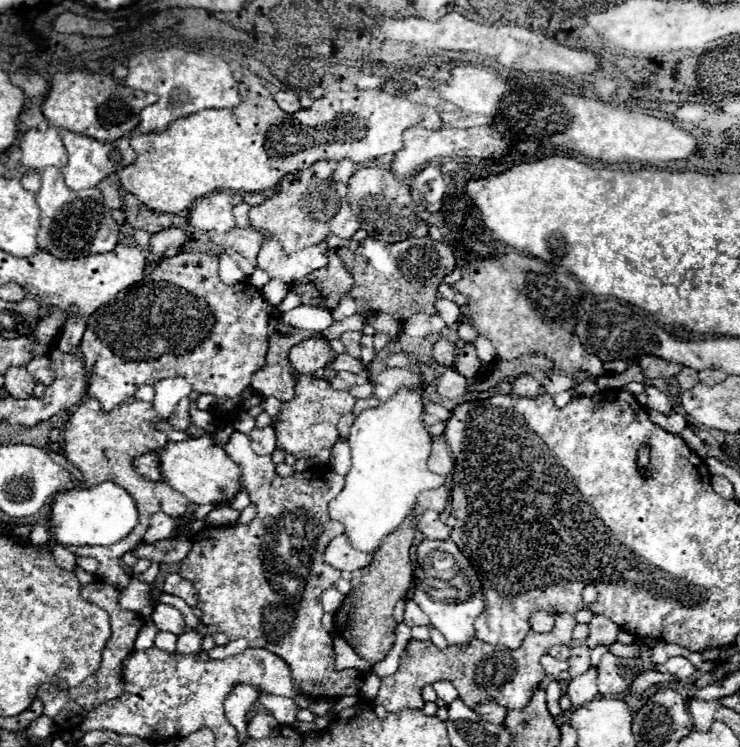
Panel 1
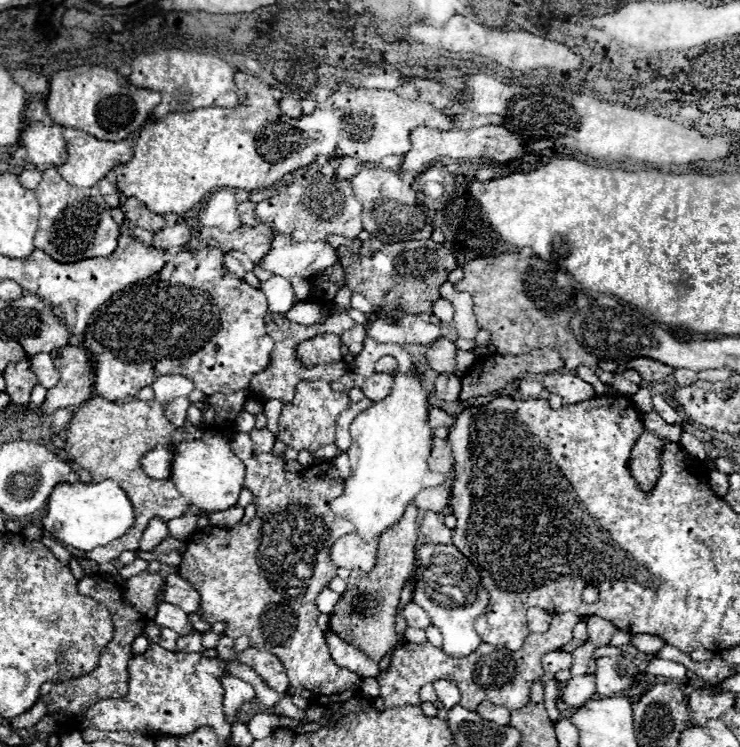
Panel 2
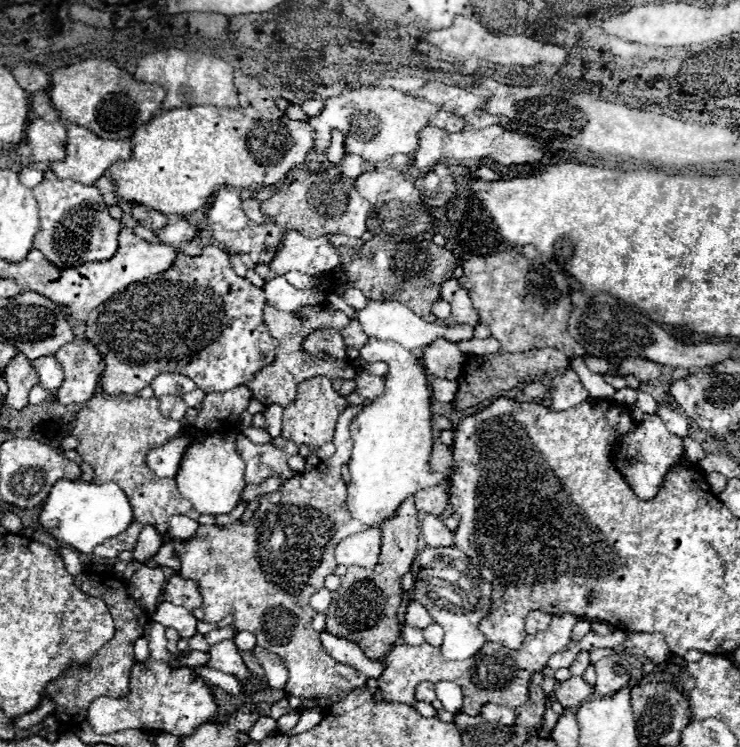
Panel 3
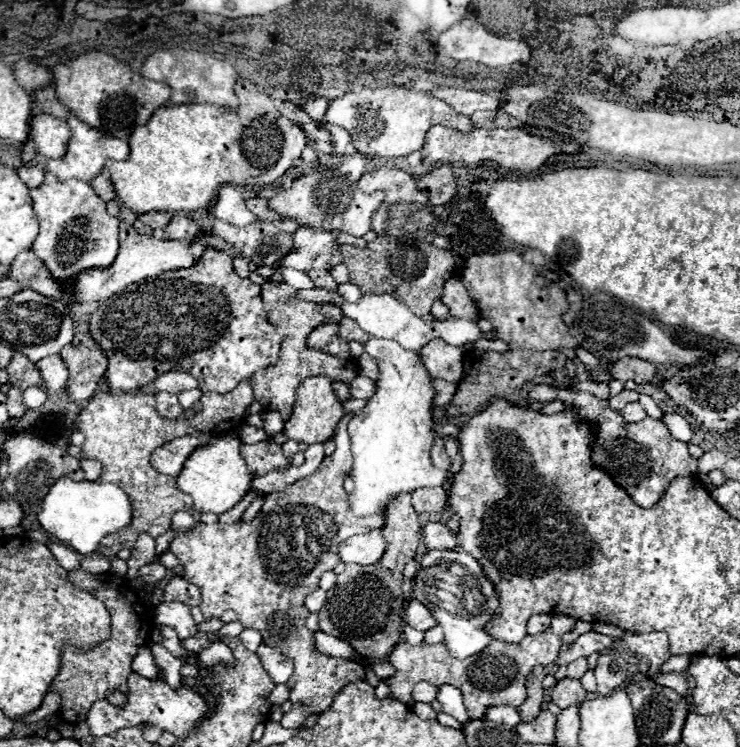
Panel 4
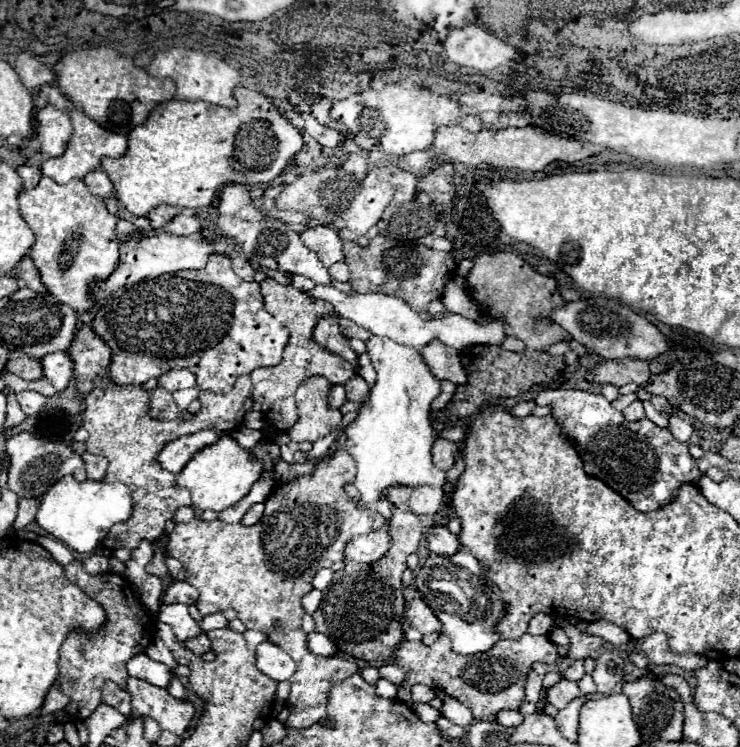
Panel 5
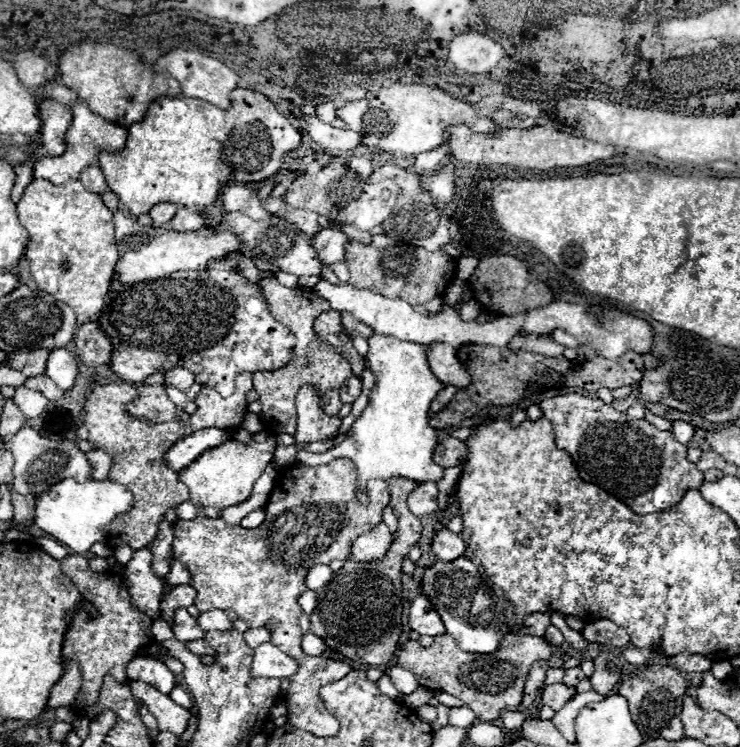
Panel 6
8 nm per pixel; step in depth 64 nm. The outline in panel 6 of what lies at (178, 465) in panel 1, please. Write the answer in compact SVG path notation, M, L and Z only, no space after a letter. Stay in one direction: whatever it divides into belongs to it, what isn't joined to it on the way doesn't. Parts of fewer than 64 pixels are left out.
M258 432L250 444L240 444L236 440L226 440L226 444L218 444L218 448L212 448L210 452L202 452L190 468L182 470L178 478L182 484L188 486L190 490L190 500L200 506L200 508L216 508L224 510L228 506L240 504L252 494L256 478L264 472L266 464L272 460L276 448L276 438L274 434L268 432Z

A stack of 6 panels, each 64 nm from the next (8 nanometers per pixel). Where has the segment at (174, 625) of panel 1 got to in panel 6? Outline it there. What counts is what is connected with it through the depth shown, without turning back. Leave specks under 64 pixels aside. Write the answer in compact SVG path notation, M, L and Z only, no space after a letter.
M178 608L176 610L176 614L174 614L174 626L172 628L174 628L176 638L182 640L182 642L190 642L190 640L204 638L204 630L196 622L196 618L188 614L186 608Z

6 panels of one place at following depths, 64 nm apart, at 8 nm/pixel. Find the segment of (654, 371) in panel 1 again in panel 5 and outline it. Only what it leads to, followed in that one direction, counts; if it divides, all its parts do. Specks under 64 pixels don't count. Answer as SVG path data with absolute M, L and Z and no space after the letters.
M628 356L620 360L606 360L598 364L590 374L590 382L598 384L614 384L614 386L624 386L624 384L646 384L650 380L650 364L646 360L638 360Z

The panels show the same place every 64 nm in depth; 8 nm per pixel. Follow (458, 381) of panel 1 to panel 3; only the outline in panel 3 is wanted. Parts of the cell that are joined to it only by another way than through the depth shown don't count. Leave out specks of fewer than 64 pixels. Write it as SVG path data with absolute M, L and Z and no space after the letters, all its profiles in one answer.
M434 378L432 380L432 396L438 402L454 402L456 392L458 392L456 380L446 380L446 378Z

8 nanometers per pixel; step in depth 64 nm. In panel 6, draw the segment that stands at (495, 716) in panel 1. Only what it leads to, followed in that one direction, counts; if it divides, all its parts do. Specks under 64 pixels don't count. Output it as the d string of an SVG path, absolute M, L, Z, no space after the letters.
M516 710L516 712L502 712L502 716L500 716L500 722L502 722L502 726L506 730L520 730L524 720L526 720L526 716L520 710Z

